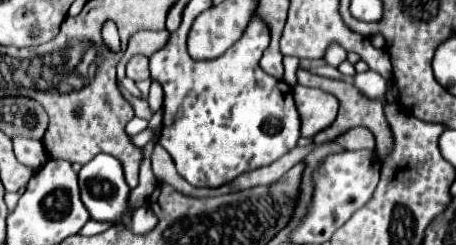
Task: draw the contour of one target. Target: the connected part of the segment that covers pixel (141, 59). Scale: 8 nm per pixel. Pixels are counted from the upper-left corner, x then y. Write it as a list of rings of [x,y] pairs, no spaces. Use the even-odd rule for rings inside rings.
[[[135,55],[127,63],[127,77],[133,81],[149,79],[149,59],[145,55]]]

